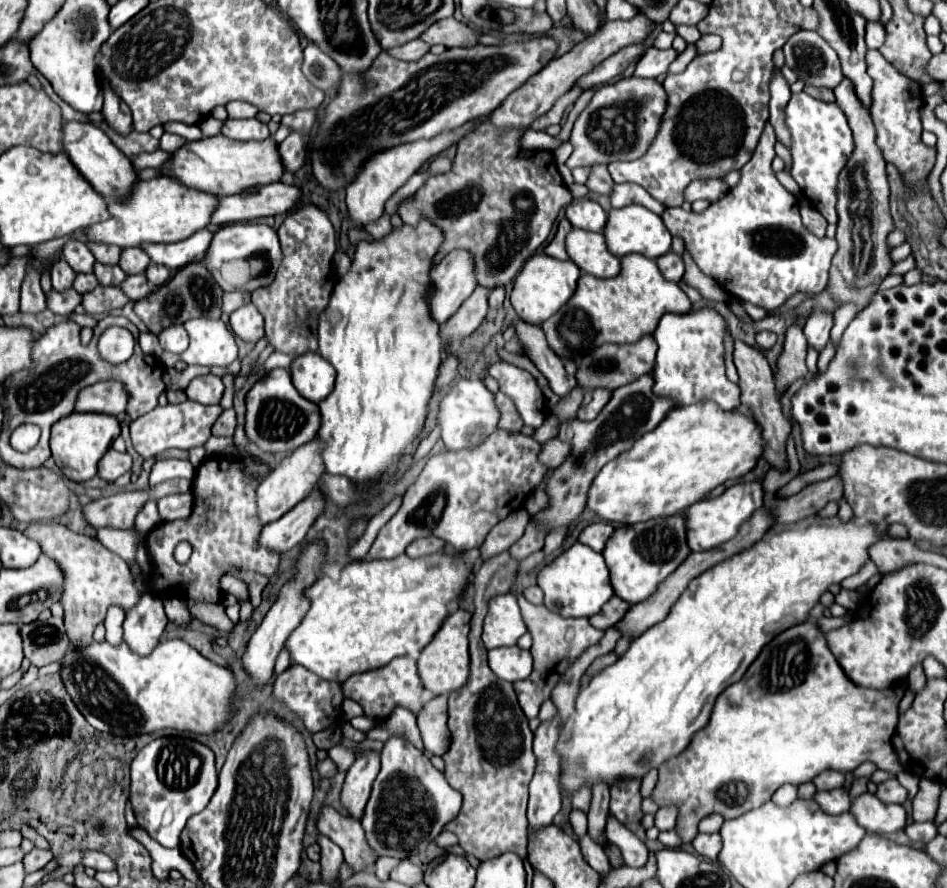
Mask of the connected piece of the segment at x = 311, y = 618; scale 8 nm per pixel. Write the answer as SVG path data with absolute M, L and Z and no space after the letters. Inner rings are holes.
M467 550L461 556L433 554L427 558L409 558L405 554L393 560L359 560L341 570L337 580L317 578L307 590L305 598L311 602L301 624L291 632L285 650L291 660L323 680L345 680L353 674L385 666L397 656L421 652L447 616L447 602L455 600L469 578L471 568L479 560L479 550Z

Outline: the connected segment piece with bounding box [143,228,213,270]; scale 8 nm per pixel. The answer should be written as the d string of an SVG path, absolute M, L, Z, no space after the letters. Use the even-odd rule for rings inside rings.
M203 228L203 230L197 230L193 236L189 236L187 240L181 240L175 244L149 244L149 246L143 246L143 250L149 254L151 262L163 264L175 270L189 262L203 260L211 244L211 238L213 234L207 228Z

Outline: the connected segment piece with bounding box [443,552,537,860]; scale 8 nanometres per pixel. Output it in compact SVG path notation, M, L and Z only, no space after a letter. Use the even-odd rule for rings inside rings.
M509 552L485 560L475 574L475 612L469 632L471 676L469 682L449 696L449 730L451 746L443 754L445 778L449 786L461 792L463 806L445 830L459 838L465 854L479 860L491 860L505 852L515 852L527 860L527 798L529 782L535 774L537 758L531 748L531 730L517 702L513 684L497 678L487 664L487 648L481 642L487 600L499 592L509 592L517 562Z

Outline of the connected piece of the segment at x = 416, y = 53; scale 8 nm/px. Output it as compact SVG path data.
M417 38L417 40L411 40L411 42L403 44L403 46L391 48L387 52L389 52L389 56L393 56L397 60L419 60L423 54L429 52L429 44L425 44L423 40Z

